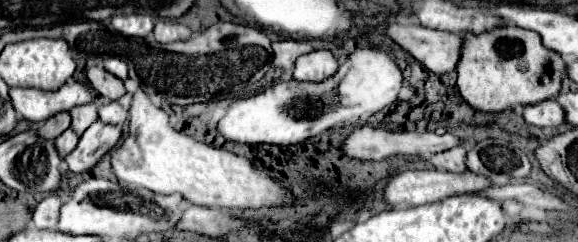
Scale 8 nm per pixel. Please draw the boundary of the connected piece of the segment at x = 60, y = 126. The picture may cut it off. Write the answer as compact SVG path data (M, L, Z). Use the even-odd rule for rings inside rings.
M59 112L55 116L51 116L45 126L39 130L39 136L43 138L57 138L59 134L63 134L67 128L71 126L71 116L69 112Z

